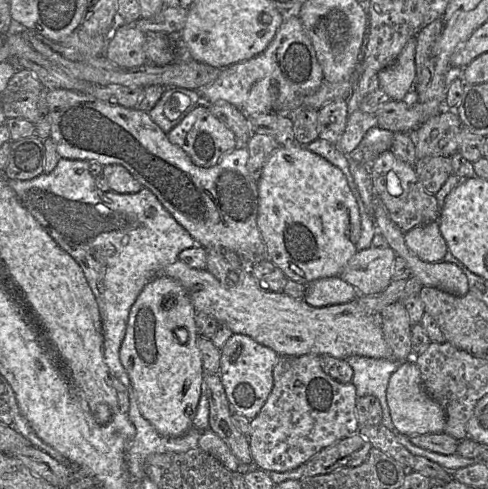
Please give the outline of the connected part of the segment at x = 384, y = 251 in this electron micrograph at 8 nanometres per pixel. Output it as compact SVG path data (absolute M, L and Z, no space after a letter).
M369 247L357 251L340 273L362 295L385 290L393 280L393 264L397 255L391 247Z

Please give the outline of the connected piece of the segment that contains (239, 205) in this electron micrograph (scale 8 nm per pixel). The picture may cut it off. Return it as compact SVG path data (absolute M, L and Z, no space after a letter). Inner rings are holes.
M50 89L47 95L50 111L50 138L62 158L96 161L106 166L118 164L126 168L143 188L150 190L164 208L207 251L233 251L245 265L270 260L267 248L257 224L258 185L247 169L249 152L246 145L238 145L225 154L214 166L204 168L193 163L190 156L178 145L171 143L167 134L151 119L149 114L137 108L126 108L99 100L89 94L67 89Z

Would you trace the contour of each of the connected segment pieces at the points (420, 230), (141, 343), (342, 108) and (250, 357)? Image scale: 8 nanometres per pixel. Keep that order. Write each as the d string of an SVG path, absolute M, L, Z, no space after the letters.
M438 220L416 226L405 232L405 242L411 251L426 262L441 262L448 251Z
M159 274L143 287L133 303L120 347L120 360L128 374L129 385L135 392L142 416L166 437L182 436L194 427L193 417L204 378L201 352L197 345L196 312L187 289L179 281Z
M333 100L318 110L319 137L336 144L342 137L349 115L347 100Z
M233 333L220 350L219 375L231 412L252 420L260 412L273 388L273 369L279 355L245 334Z

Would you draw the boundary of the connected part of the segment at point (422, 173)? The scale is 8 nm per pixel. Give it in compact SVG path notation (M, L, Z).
M427 156L416 160L415 172L426 191L436 195L453 173L451 157Z

